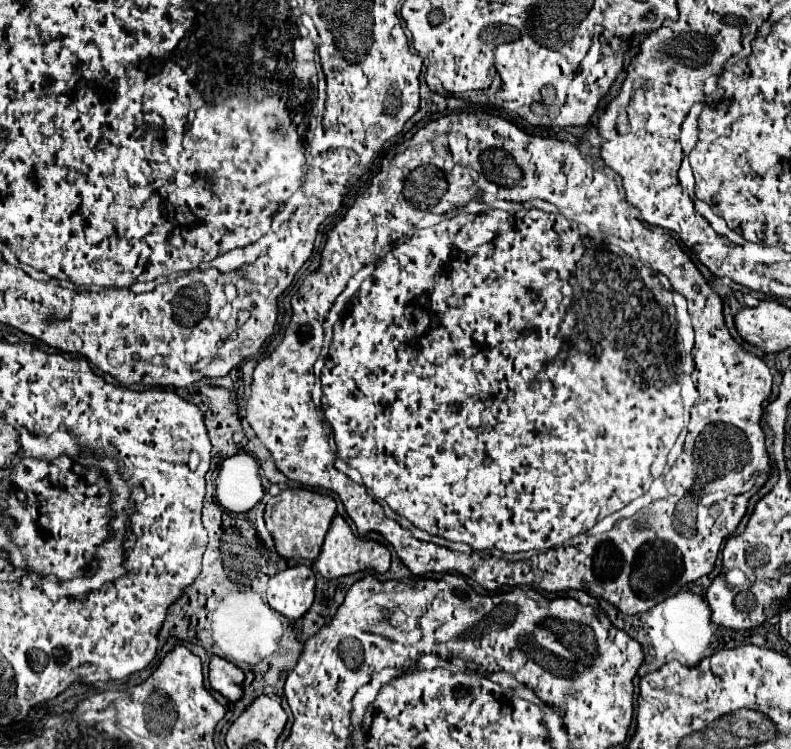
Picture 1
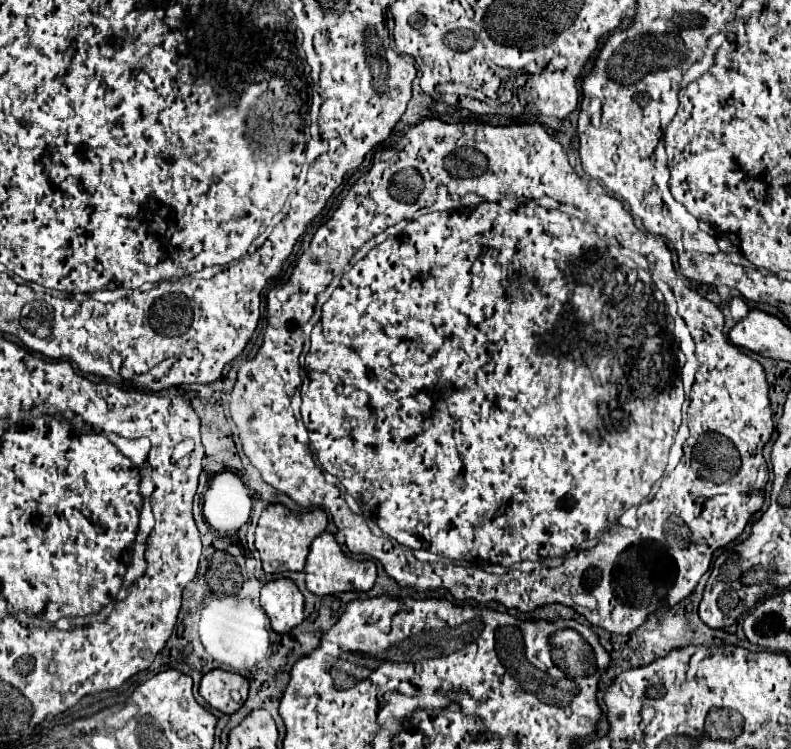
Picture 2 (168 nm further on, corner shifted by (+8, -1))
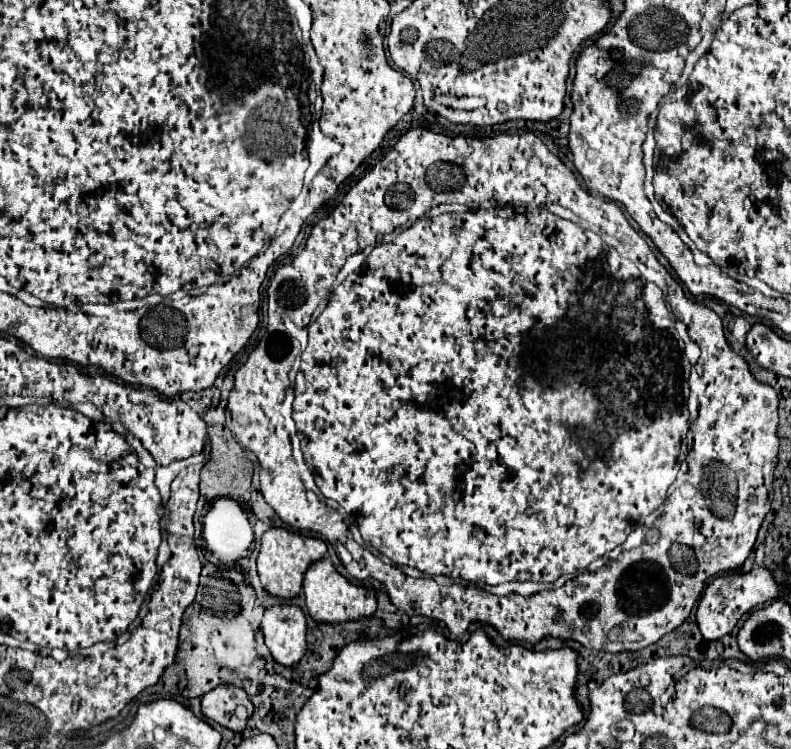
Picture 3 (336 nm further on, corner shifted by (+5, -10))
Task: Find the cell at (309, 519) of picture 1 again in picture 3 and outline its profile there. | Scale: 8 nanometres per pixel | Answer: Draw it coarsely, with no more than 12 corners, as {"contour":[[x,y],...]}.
{"contour":[[279,527],[257,557],[263,589],[293,599],[327,545]]}

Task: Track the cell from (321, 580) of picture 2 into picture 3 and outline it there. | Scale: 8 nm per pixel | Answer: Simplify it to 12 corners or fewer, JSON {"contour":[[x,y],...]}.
{"contour":[[321,559],[303,579],[317,623],[369,619],[373,589],[349,583]]}

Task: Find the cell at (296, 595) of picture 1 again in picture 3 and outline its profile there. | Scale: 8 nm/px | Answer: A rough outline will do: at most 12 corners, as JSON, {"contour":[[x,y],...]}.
{"contour":[[295,605],[267,609],[261,631],[273,659],[297,665],[307,621]]}

